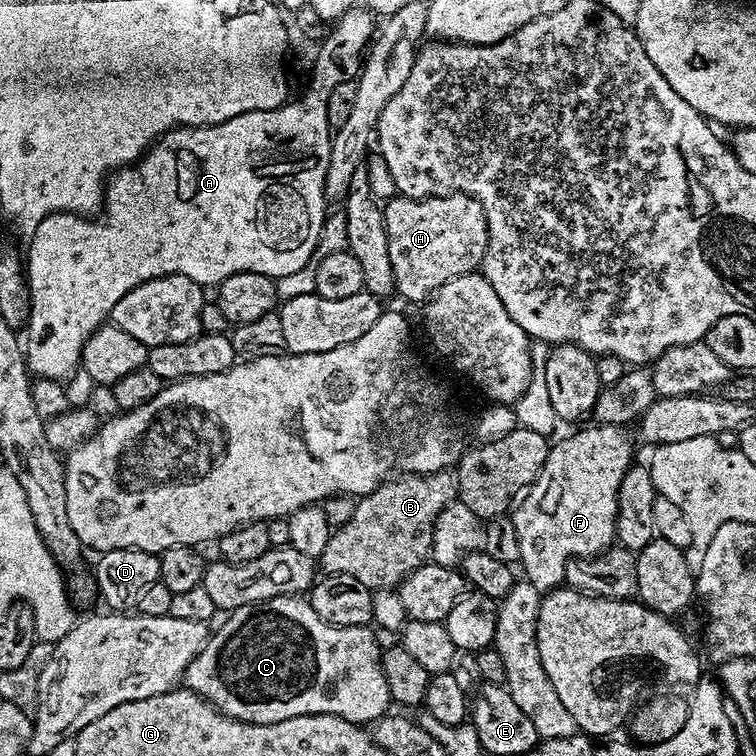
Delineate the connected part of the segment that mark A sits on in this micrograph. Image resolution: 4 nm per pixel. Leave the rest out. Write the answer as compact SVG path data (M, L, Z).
M353 6L346 10L331 25L330 31L319 41L320 49L316 52L316 61L312 64L312 77L308 80L308 89L300 96L297 104L285 102L281 108L274 110L250 110L246 114L238 114L238 118L230 118L221 124L211 124L201 128L172 128L164 133L135 164L127 168L119 169L112 173L104 189L104 203L102 205L102 217L89 218L77 216L75 212L55 212L50 214L34 230L34 234L27 241L26 248L26 275L28 278L28 293L32 299L30 318L26 325L26 359L28 371L33 377L42 380L67 381L68 378L80 368L80 355L90 338L99 330L101 324L111 317L114 306L125 294L130 294L134 286L142 286L142 282L150 282L154 278L162 278L170 274L182 274L186 278L194 278L202 286L218 286L230 274L242 274L253 272L254 274L266 274L273 278L297 273L310 262L316 247L319 244L320 235L324 229L326 219L326 199L324 187L326 186L327 167L330 163L330 148L333 129L328 126L326 118L326 102L330 98L330 90L338 86L338 82L350 82L356 80L361 73L361 65L365 61L365 55L374 37L373 13L363 6Z

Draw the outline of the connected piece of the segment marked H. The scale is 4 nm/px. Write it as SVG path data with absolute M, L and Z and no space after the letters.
M455 192L449 196L431 196L415 200L409 196L393 195L393 200L383 205L386 241L389 246L390 264L393 267L395 291L408 300L423 302L438 286L459 276L477 271L488 253L488 223L482 206L472 196Z

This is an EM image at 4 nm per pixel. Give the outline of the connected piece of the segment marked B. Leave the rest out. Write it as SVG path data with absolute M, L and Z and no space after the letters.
M452 470L443 472L425 472L423 474L396 474L379 484L370 494L356 500L354 518L333 531L326 550L318 557L318 564L327 575L350 574L362 582L362 586L379 590L395 589L418 566L422 566L432 555L432 528L436 525L438 514L447 504L457 499L456 473Z

